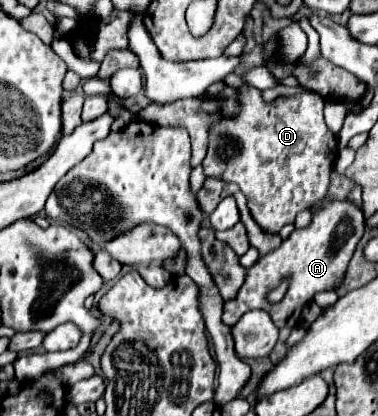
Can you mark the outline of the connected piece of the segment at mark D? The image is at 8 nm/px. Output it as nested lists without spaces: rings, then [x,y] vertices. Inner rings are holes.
[[[241,87],[241,111],[235,119],[223,119],[215,123],[209,133],[209,151],[203,161],[207,177],[217,177],[223,181],[237,183],[247,197],[247,207],[257,221],[257,225],[269,233],[277,235],[281,227],[295,223],[299,211],[315,211],[321,201],[327,199],[331,171],[337,161],[337,135],[327,127],[323,119],[325,101],[317,93],[305,93],[299,97],[277,97],[275,101],[265,101],[261,91],[255,87]]]

